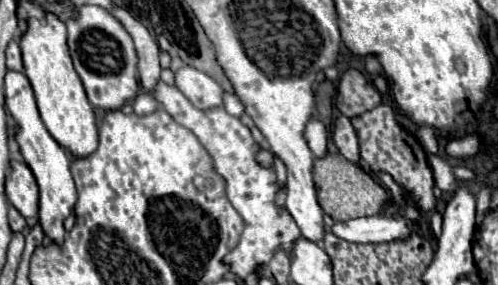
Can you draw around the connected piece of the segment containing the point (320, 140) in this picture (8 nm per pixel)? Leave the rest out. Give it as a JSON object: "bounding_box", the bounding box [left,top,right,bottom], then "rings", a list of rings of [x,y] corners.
{"bounding_box":[304,117,328,159],"rings":[[[310,117],[310,121],[306,123],[306,131],[304,131],[306,143],[314,154],[314,159],[322,159],[326,157],[326,147],[328,147],[328,131],[324,127],[324,123],[318,117]]]}

